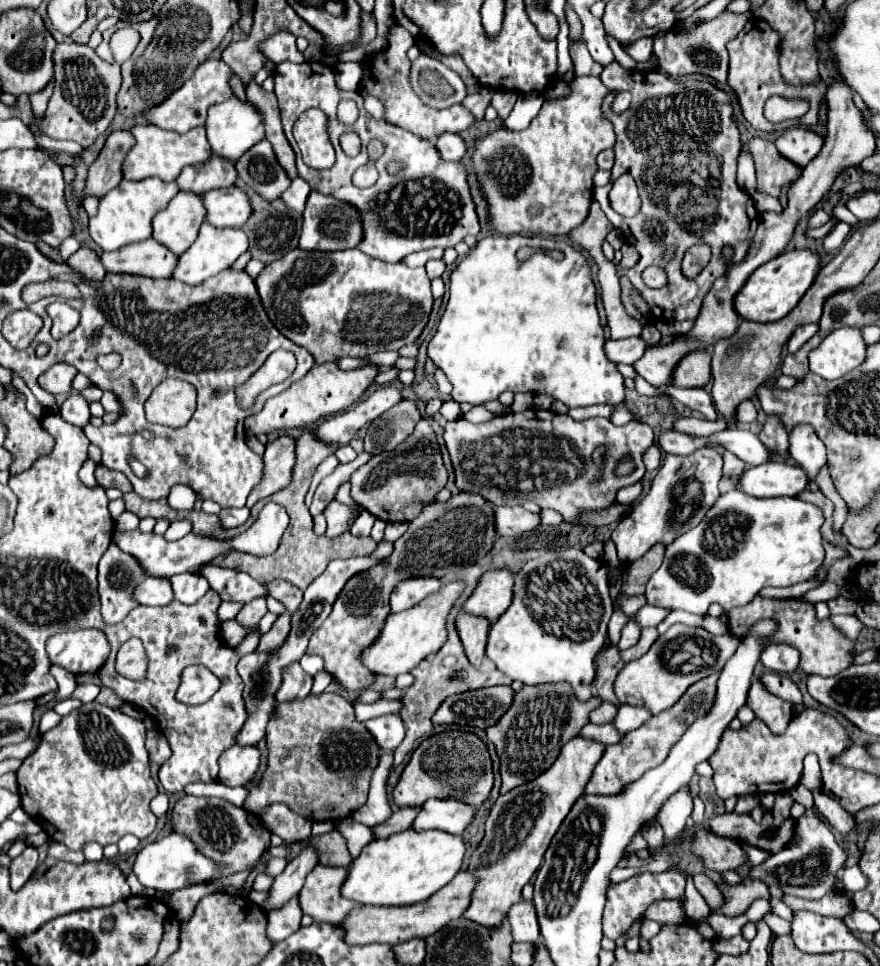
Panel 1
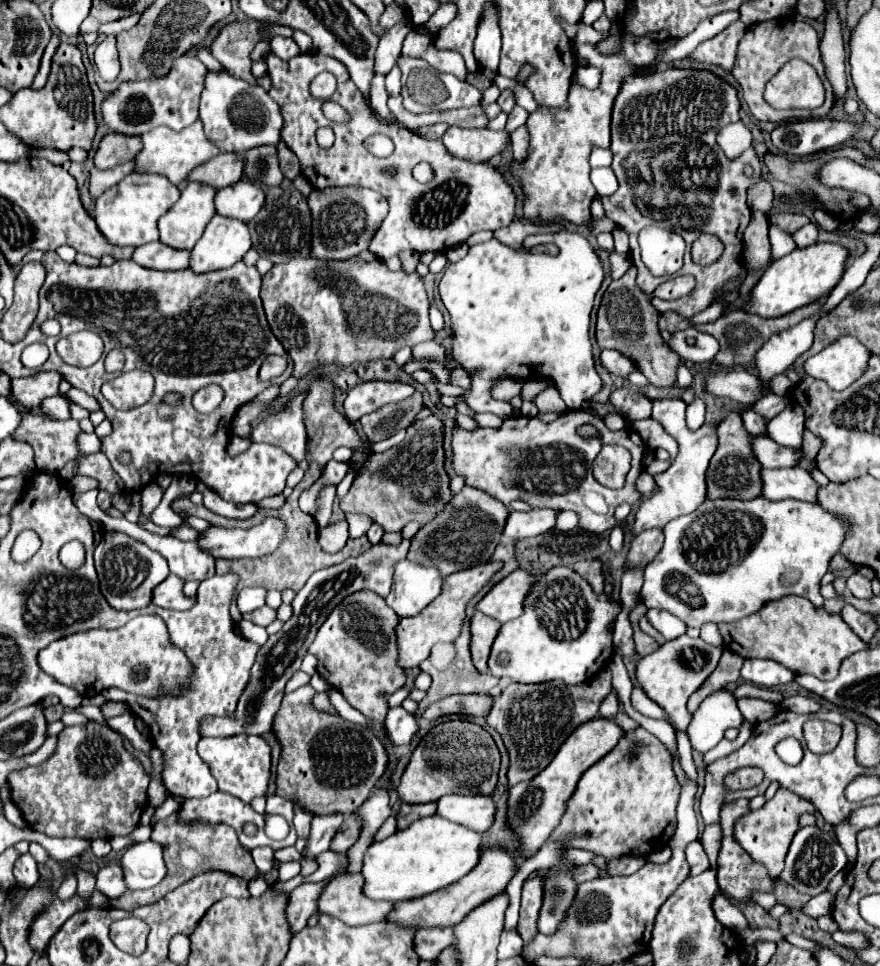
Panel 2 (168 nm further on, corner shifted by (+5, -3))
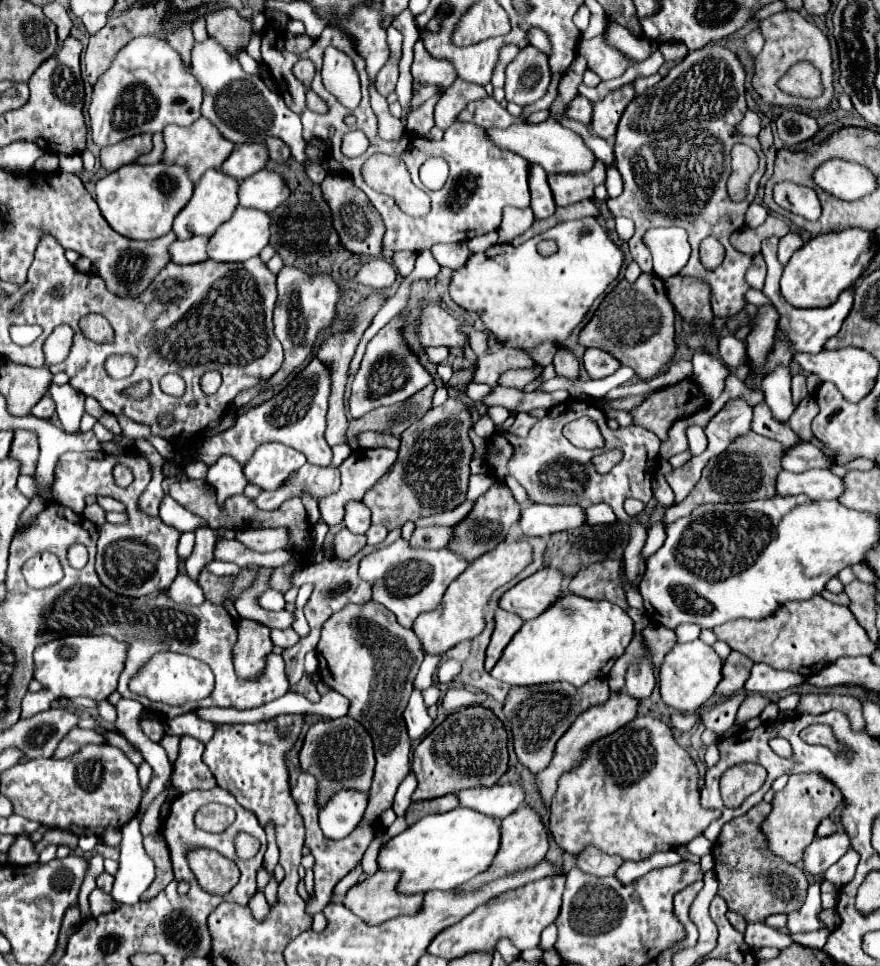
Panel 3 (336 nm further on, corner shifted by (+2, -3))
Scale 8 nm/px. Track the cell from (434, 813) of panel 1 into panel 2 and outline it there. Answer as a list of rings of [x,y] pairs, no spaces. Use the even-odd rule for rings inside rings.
[[[448,794],[438,800],[438,814],[450,822],[468,824],[468,828],[486,832],[494,824],[496,804],[492,796]]]

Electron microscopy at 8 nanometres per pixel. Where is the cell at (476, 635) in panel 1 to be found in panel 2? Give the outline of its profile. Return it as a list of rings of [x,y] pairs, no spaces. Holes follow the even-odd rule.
[[[476,612],[472,618],[472,660],[480,672],[488,672],[486,662],[500,626],[502,624],[496,618],[482,612]]]

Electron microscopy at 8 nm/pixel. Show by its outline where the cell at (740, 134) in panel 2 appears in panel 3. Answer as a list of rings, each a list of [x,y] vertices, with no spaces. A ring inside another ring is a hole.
[[[749,110],[745,114],[745,118],[737,124],[737,134],[741,134],[741,136],[759,136],[759,130],[761,130],[759,116],[753,110]]]

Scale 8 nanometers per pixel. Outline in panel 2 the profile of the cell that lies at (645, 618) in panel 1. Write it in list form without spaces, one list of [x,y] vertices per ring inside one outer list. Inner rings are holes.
[[[648,610],[648,620],[650,620],[650,624],[666,638],[666,640],[672,640],[672,638],[678,638],[678,636],[682,636],[682,634],[686,634],[686,624],[680,620],[680,618],[676,618],[676,616],[672,616],[670,612],[664,612],[664,610]]]

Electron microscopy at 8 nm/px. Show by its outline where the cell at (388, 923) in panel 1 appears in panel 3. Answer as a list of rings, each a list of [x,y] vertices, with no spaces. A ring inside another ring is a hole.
[[[519,808],[501,822],[501,846],[495,854],[495,864],[491,864],[491,868],[487,868],[487,872],[483,872],[479,880],[463,884],[463,888],[457,888],[457,892],[465,892],[467,888],[479,888],[479,884],[487,884],[487,880],[495,880],[495,876],[507,876],[507,872],[519,872],[519,868],[531,868],[531,864],[539,864],[539,860],[543,860],[547,848],[547,830],[541,824],[541,818],[531,808]]]

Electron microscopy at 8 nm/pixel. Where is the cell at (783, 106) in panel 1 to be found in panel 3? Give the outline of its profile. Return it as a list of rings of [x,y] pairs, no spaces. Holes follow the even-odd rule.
[[[808,62],[795,64],[795,68],[791,68],[791,72],[779,80],[779,88],[781,92],[799,98],[817,98],[823,94],[820,72]]]

